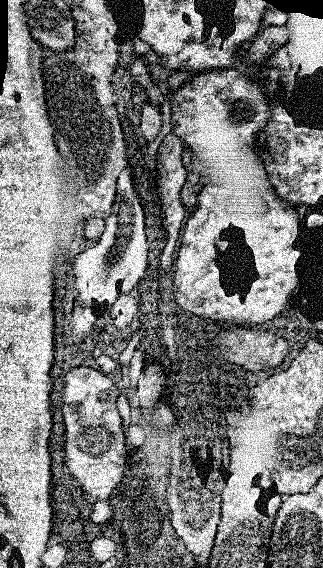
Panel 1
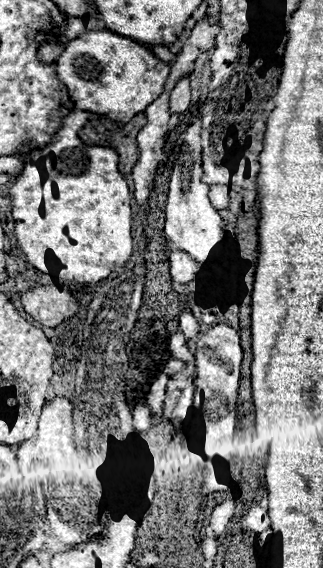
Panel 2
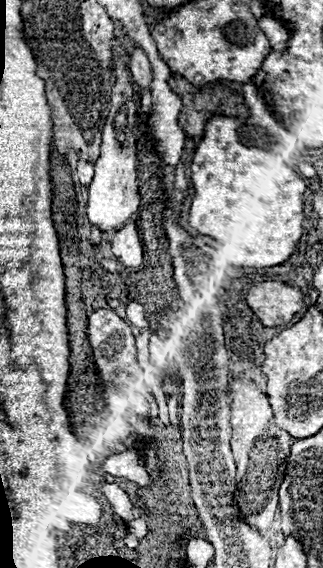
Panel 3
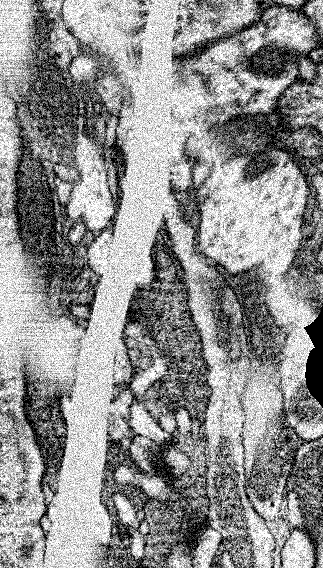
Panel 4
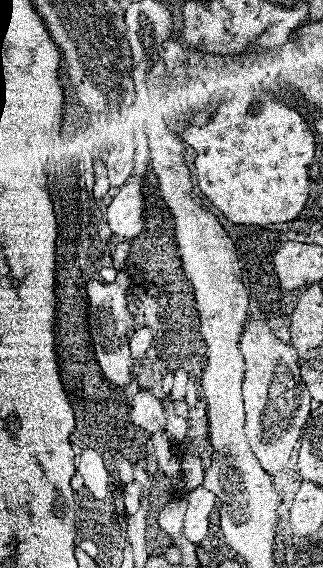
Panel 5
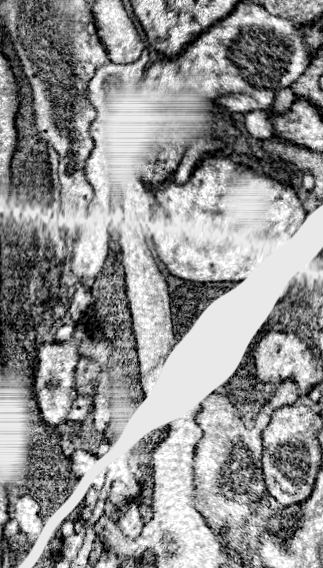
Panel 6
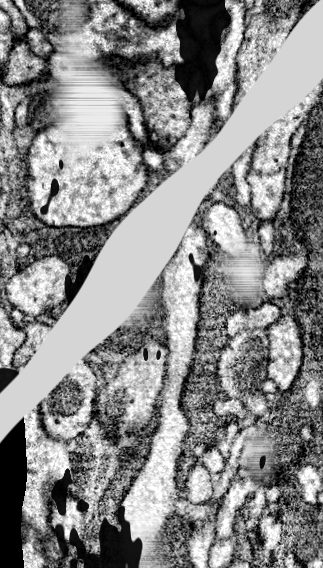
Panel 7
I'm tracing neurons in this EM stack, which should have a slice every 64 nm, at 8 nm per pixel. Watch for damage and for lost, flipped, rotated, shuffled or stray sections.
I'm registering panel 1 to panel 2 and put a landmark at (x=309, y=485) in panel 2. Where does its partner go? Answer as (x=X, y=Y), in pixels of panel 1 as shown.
(x=4, y=523)

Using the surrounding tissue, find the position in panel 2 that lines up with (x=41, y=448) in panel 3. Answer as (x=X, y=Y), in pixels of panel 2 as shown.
(x=294, y=465)

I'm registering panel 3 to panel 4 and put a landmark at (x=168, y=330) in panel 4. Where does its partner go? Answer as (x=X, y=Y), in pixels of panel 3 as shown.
(x=158, y=311)

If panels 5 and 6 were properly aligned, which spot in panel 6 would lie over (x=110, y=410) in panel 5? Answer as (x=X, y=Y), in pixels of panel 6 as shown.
(x=50, y=463)

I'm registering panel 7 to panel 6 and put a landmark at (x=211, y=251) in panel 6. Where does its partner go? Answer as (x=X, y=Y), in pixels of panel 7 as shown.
(x=85, y=195)

